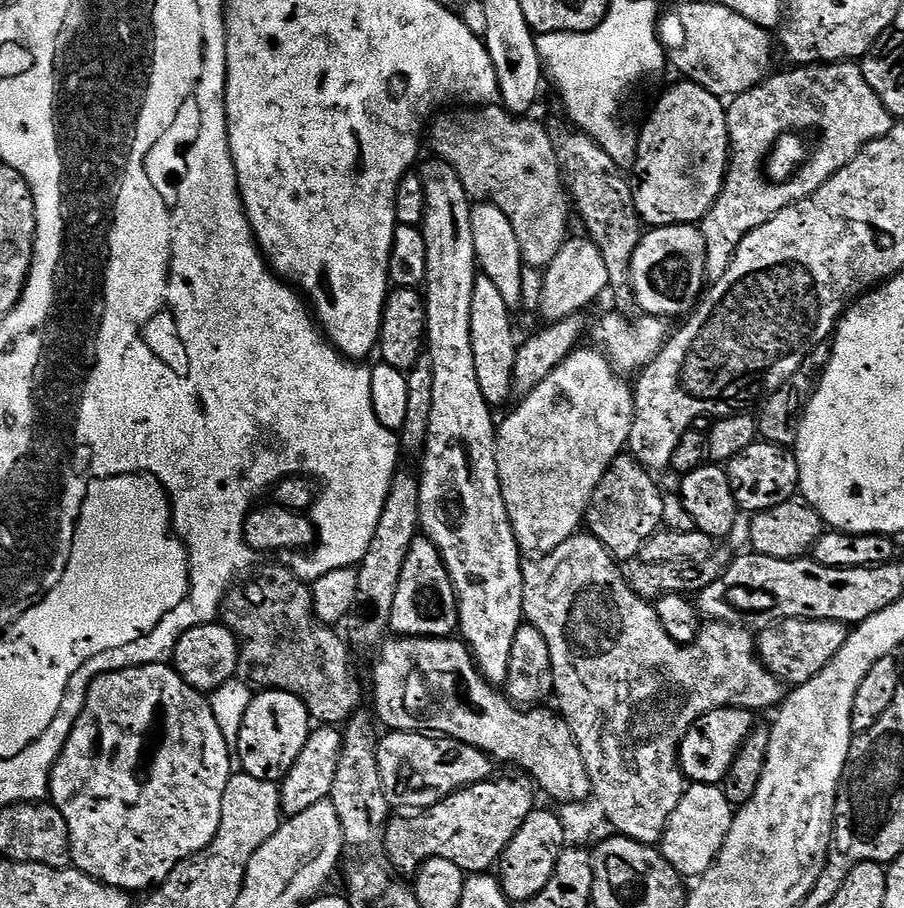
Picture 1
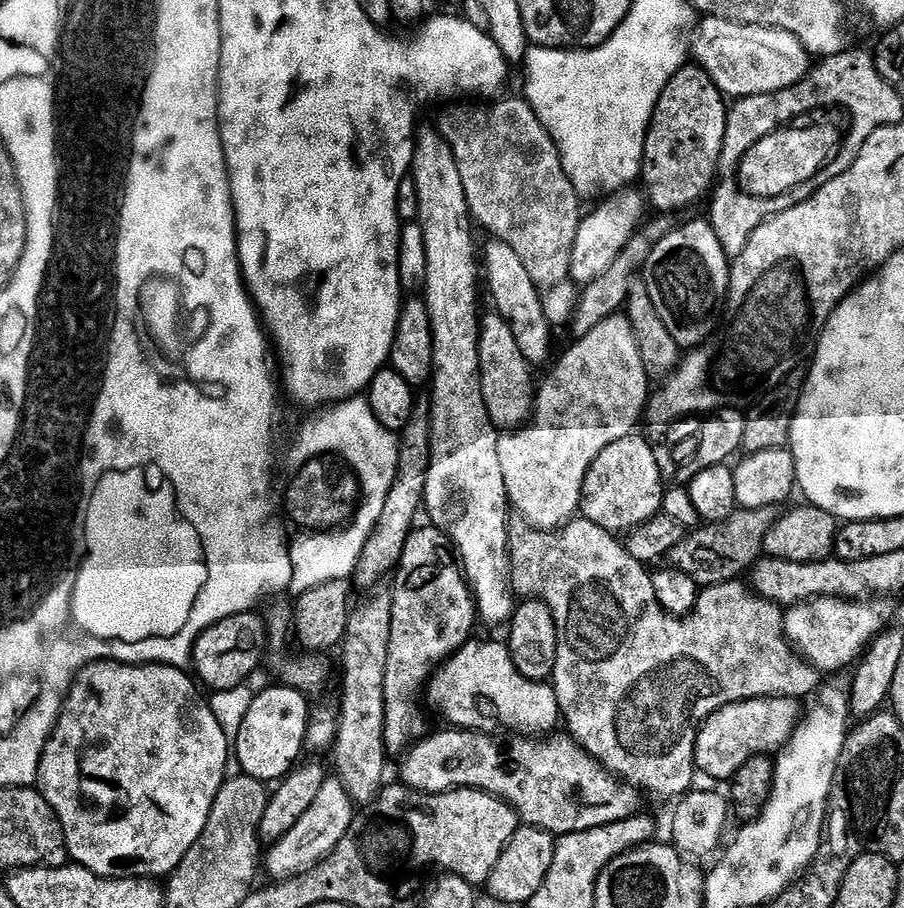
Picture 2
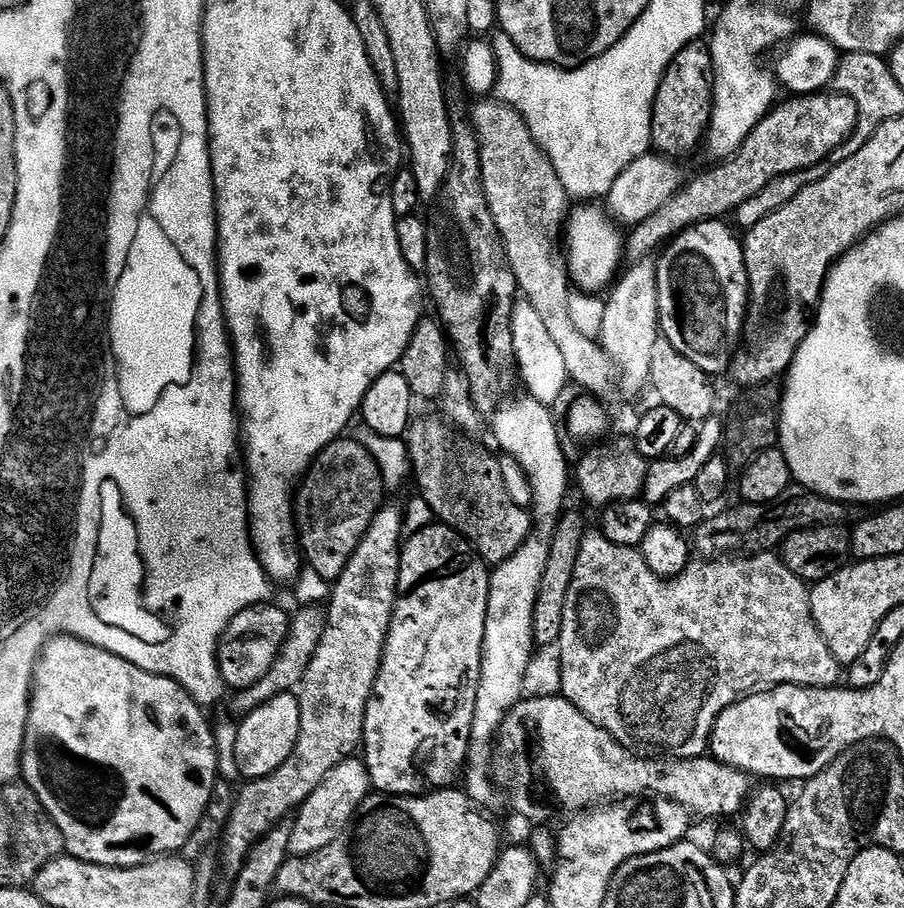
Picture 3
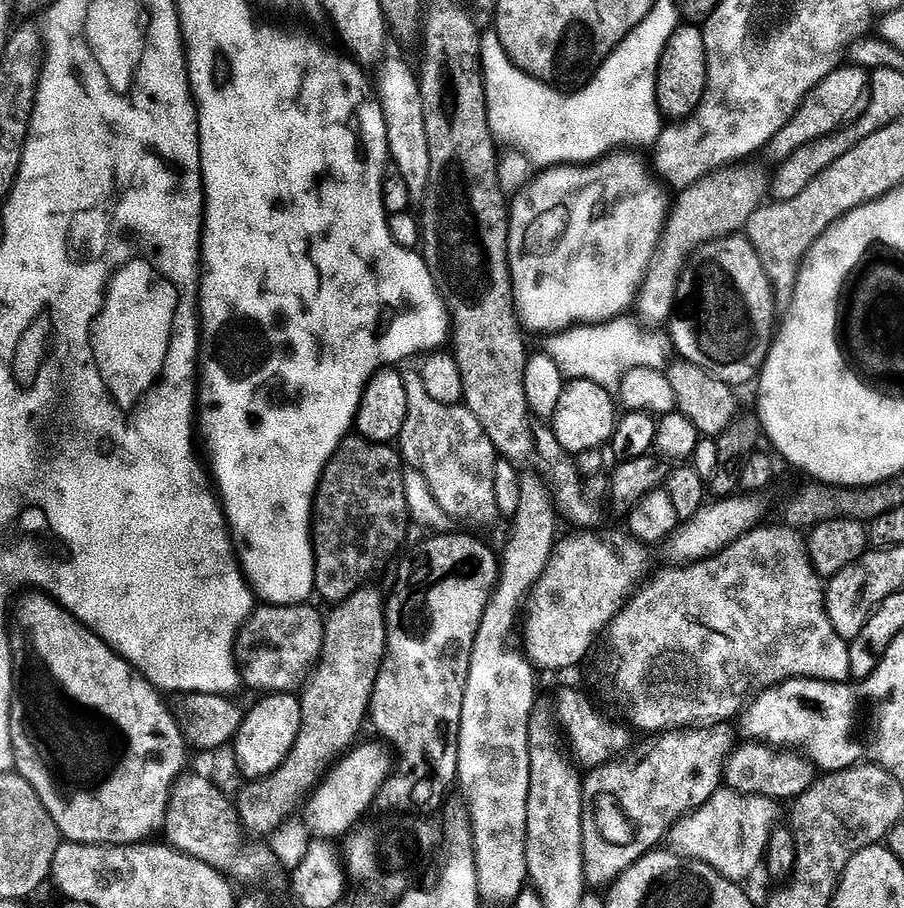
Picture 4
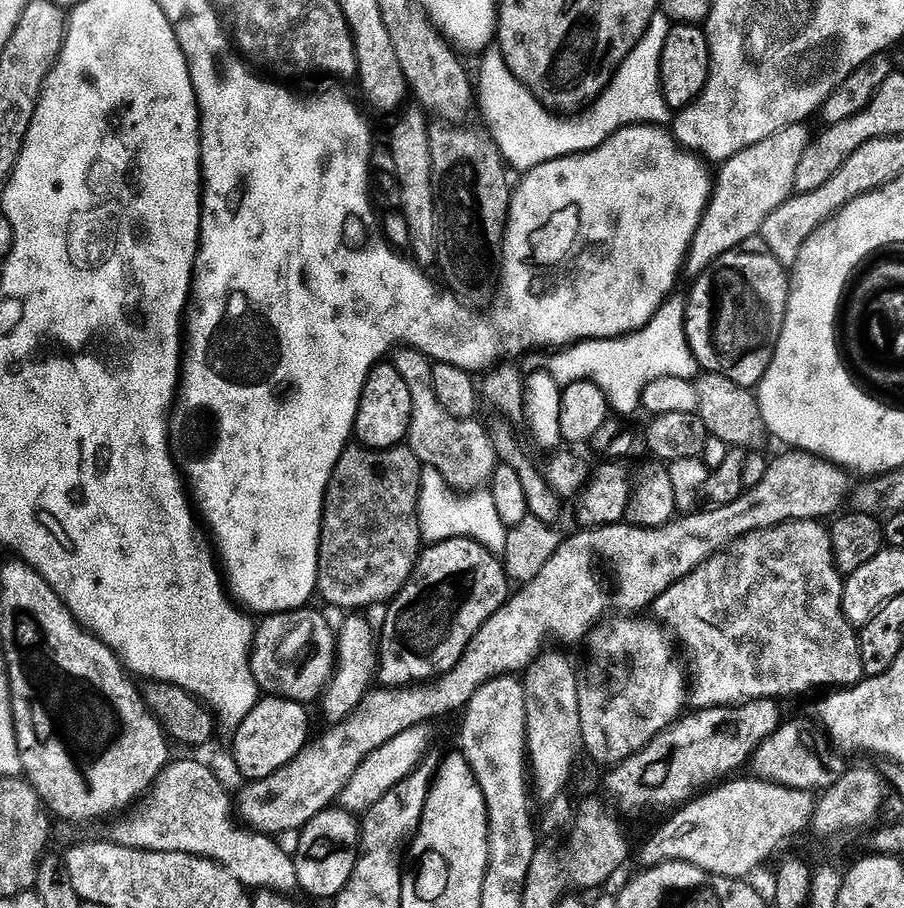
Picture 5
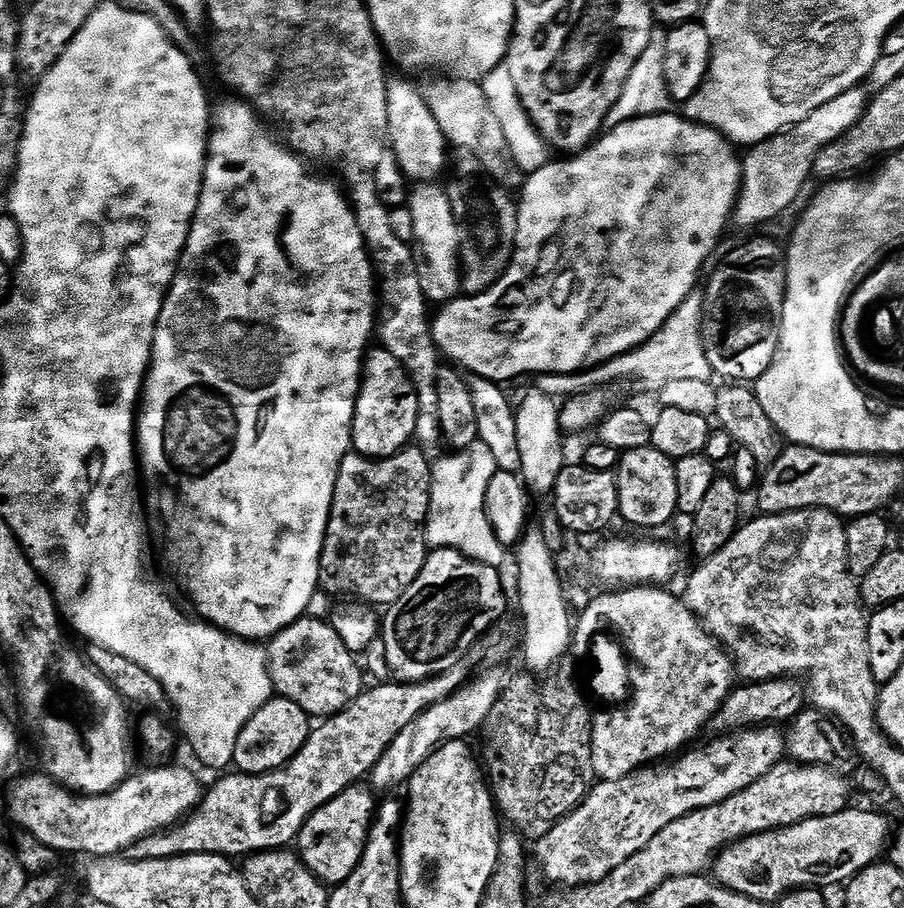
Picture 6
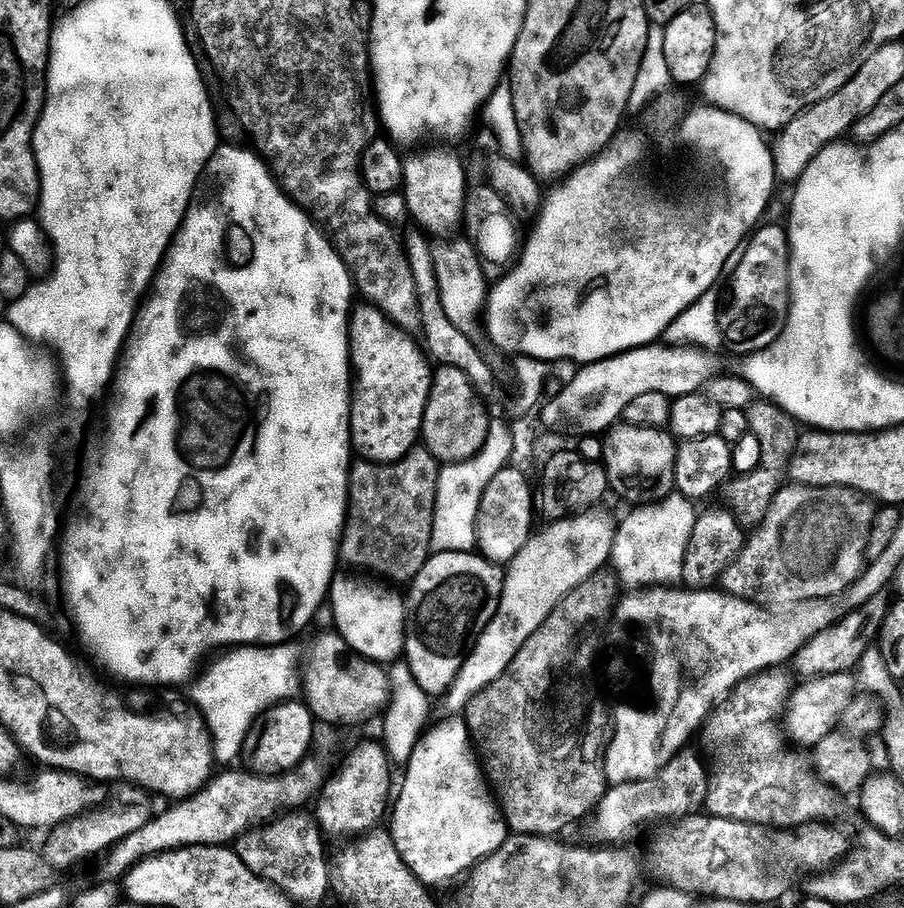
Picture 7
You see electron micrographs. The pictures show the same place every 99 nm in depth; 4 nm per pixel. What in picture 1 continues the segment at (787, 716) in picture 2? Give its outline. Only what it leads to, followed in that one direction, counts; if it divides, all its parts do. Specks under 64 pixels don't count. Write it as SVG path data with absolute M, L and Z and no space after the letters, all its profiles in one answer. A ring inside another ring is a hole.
M719 708L696 721L680 742L680 769L689 781L719 785L730 770L738 750L754 731L753 713L746 708Z

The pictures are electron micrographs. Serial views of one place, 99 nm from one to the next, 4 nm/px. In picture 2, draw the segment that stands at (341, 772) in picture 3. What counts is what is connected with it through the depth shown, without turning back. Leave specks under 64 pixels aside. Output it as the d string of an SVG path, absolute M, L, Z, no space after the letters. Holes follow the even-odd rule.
M334 776L327 777L314 803L302 814L282 839L275 841L274 848L269 854L267 851L264 866L272 878L297 876L308 869L312 869L332 852L334 846L341 841L344 831L352 824L354 819L354 806L348 799L348 792L341 781Z

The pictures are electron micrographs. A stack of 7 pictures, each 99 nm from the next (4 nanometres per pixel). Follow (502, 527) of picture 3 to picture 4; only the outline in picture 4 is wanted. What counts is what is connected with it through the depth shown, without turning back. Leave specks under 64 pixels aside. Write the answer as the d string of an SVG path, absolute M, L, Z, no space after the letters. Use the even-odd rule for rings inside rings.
M419 371L401 377L406 390L407 414L398 450L403 463L420 472L437 506L447 519L490 528L501 513L496 502L496 466L500 455L482 424L464 404L440 403L430 397Z

